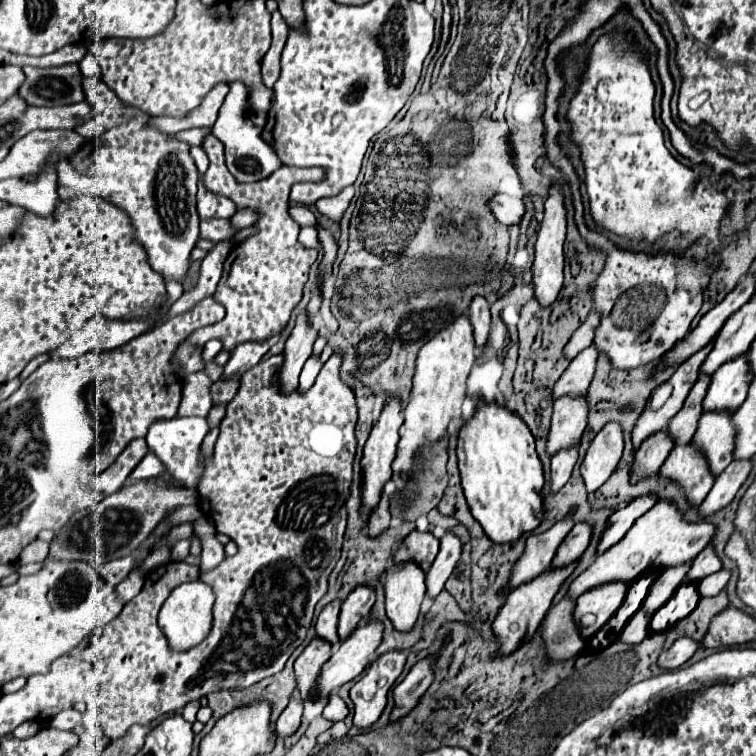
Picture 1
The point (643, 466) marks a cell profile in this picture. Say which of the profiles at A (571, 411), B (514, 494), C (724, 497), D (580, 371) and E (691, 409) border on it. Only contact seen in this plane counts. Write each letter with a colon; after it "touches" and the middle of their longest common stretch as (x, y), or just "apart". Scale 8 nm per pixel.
A: apart
B: apart
C: apart
D: apart
E: touches (668, 436)

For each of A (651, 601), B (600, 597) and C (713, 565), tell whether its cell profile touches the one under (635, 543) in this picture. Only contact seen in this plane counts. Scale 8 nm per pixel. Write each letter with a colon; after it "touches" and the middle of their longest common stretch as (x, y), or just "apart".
A: touches (674, 566)
B: touches (601, 585)
C: touches (699, 553)

